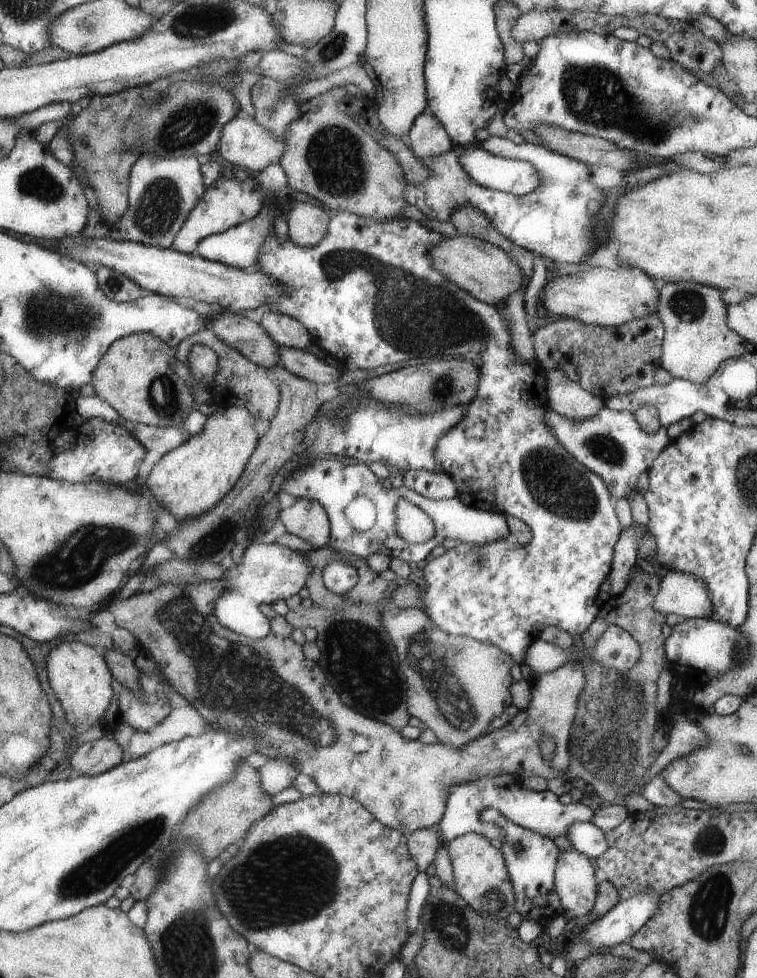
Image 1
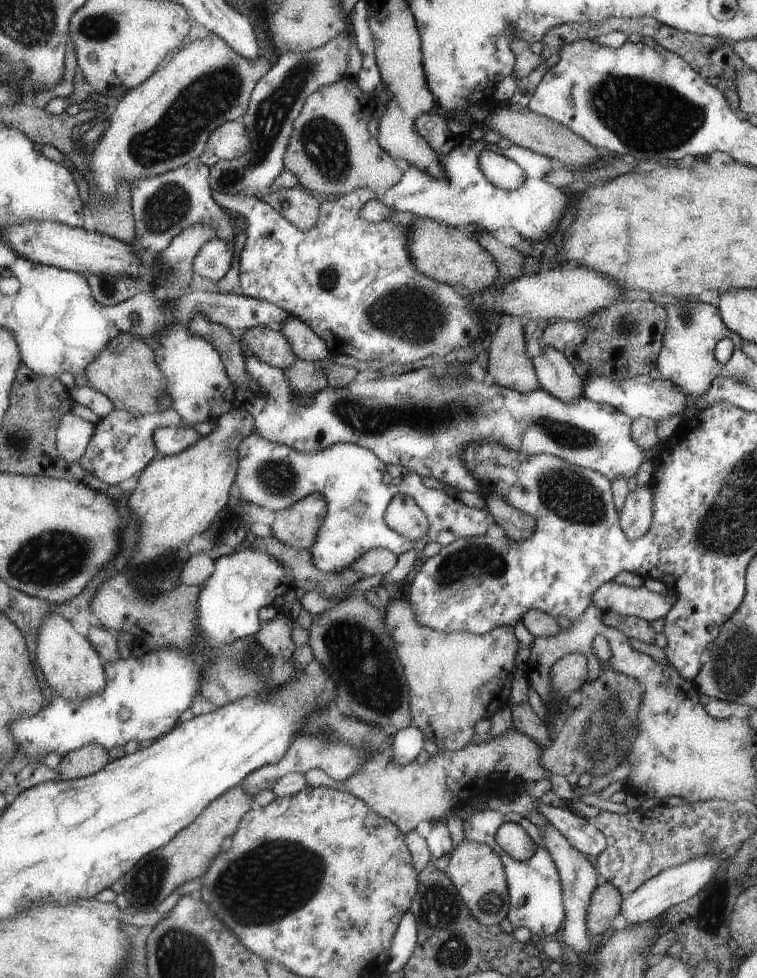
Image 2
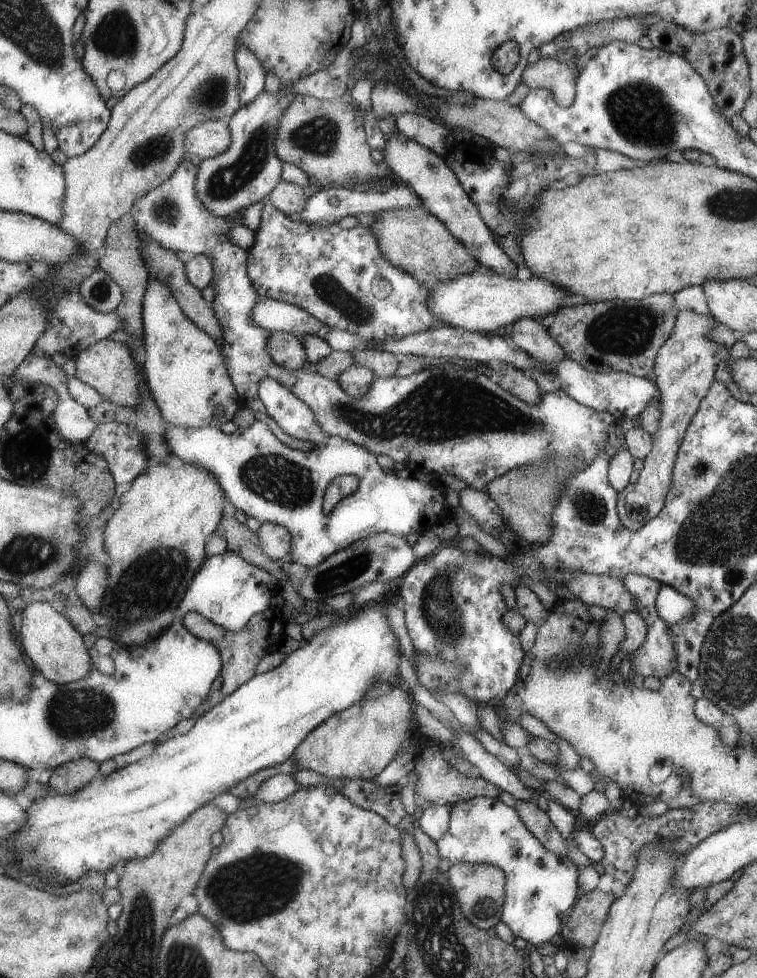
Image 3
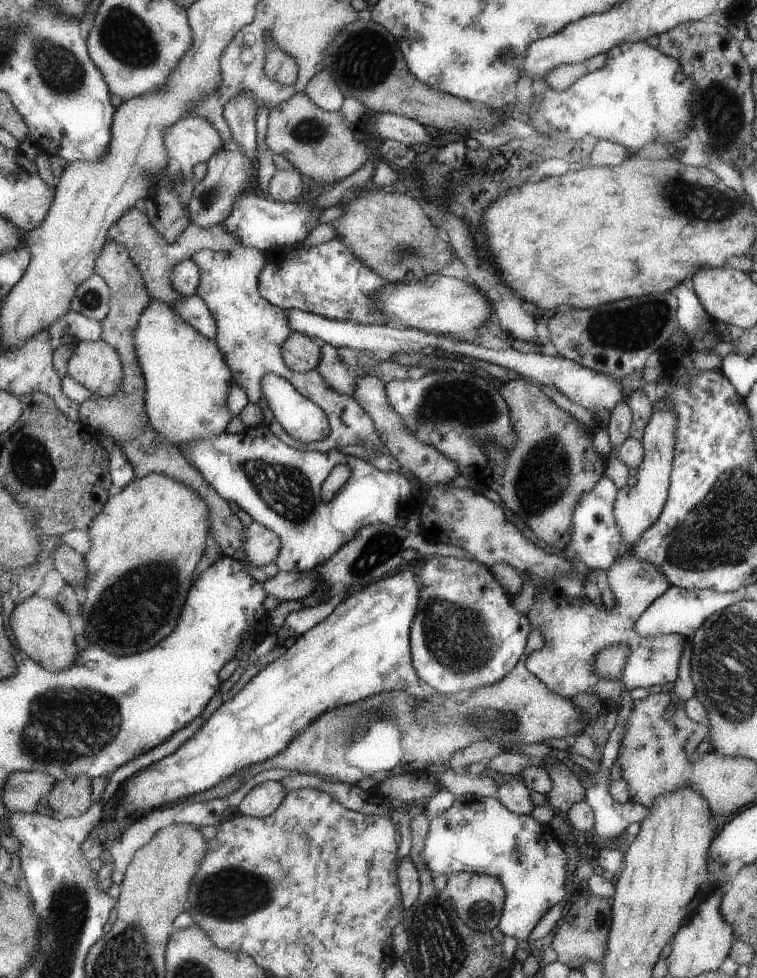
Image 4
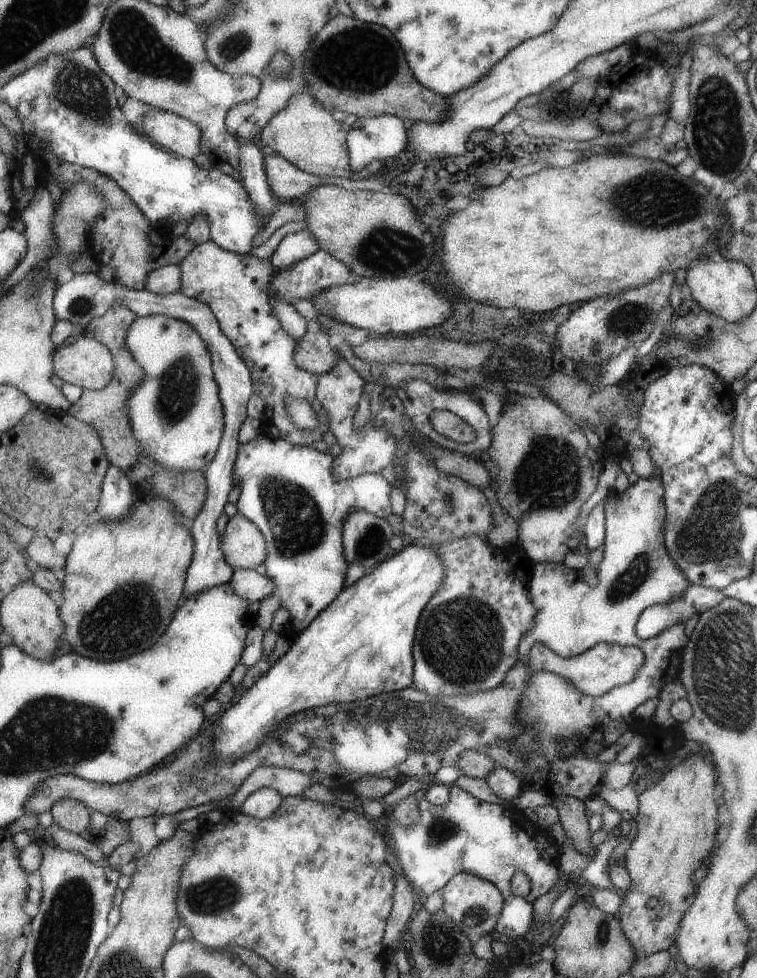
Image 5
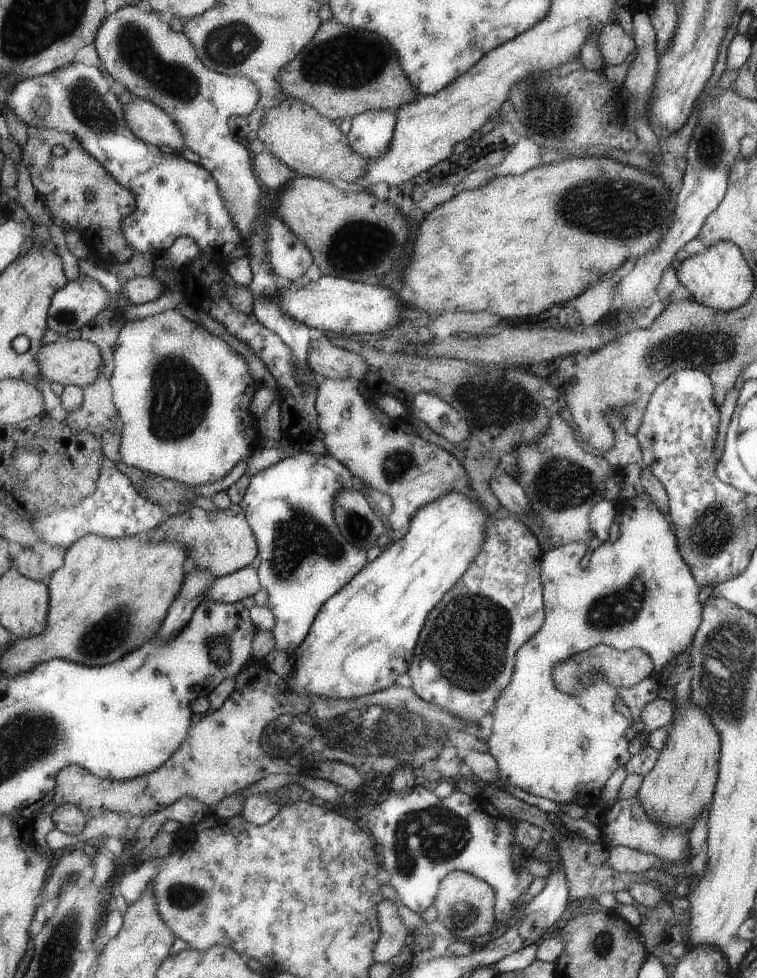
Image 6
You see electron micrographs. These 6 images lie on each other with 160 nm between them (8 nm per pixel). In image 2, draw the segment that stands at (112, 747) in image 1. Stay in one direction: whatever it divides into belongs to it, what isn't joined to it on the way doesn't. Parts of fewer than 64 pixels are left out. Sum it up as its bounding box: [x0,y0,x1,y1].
[59,743,110,781]

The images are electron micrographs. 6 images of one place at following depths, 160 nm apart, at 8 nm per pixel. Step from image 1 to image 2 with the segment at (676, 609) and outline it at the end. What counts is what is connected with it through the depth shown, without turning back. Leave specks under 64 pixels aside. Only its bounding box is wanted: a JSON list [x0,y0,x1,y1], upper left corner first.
[591,581,676,621]

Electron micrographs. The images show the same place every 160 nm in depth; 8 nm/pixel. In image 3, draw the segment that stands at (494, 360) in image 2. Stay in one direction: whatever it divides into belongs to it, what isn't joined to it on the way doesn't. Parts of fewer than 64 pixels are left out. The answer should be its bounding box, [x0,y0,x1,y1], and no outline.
[498,365,541,405]

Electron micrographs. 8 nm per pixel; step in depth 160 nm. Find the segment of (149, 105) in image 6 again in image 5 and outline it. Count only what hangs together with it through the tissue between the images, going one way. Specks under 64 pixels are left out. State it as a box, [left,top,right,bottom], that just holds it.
[141,108,202,160]

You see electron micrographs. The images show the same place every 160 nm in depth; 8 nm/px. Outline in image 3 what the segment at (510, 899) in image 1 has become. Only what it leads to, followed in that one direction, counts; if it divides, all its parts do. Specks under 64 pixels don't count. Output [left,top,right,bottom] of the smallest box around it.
[446,862,504,930]

